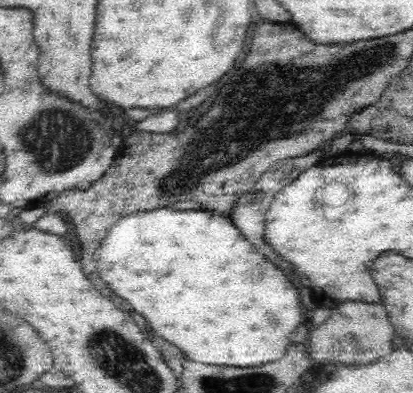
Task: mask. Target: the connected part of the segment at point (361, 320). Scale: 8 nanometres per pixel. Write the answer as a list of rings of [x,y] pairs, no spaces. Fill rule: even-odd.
[[[345,301],[331,310],[327,321],[315,326],[307,333],[308,357],[314,368],[325,365],[369,365],[375,359],[389,355],[393,351],[395,331],[387,321],[387,313],[381,305],[365,305],[359,301]]]

